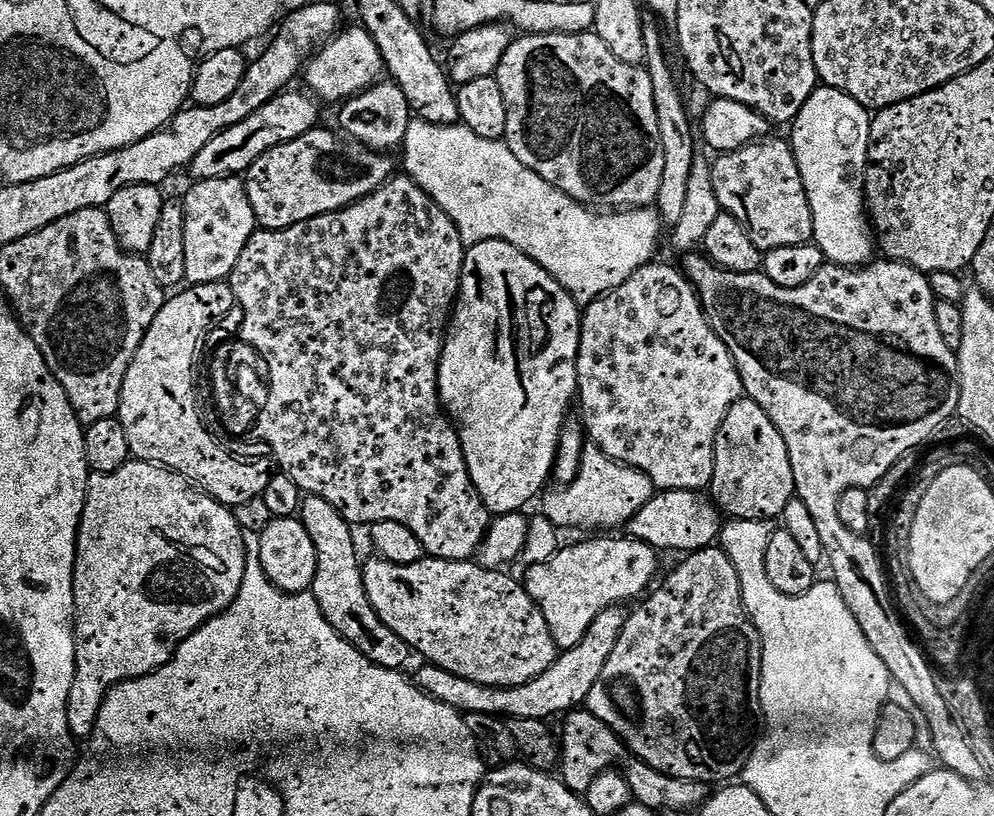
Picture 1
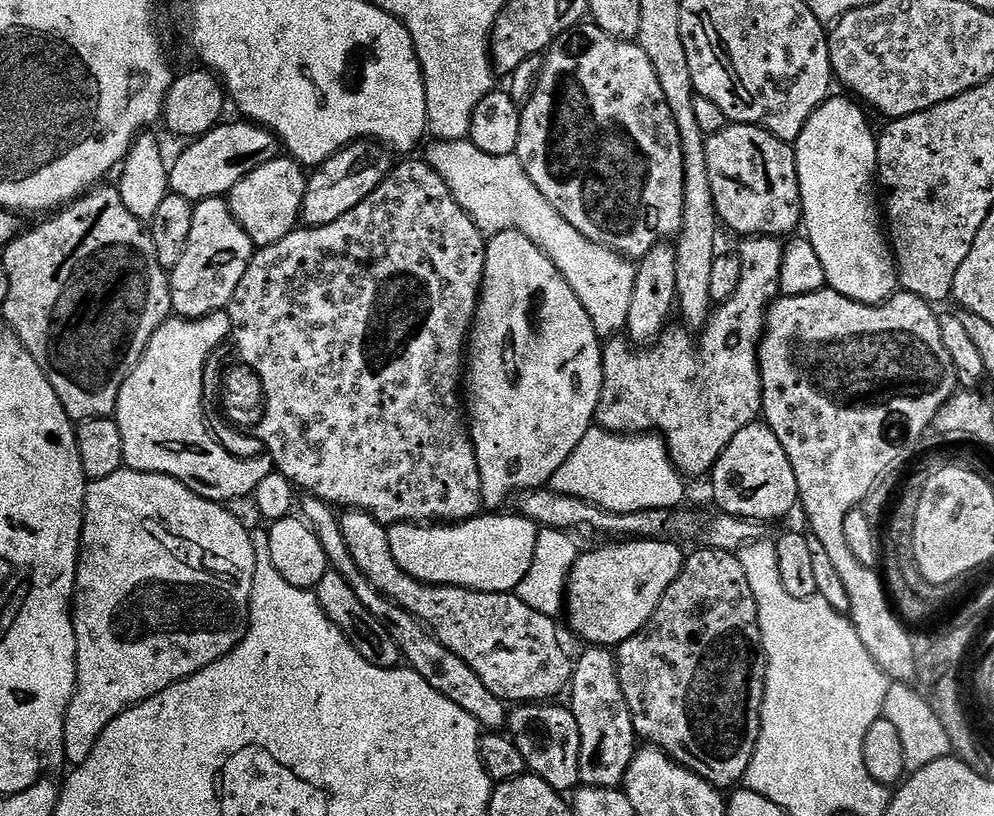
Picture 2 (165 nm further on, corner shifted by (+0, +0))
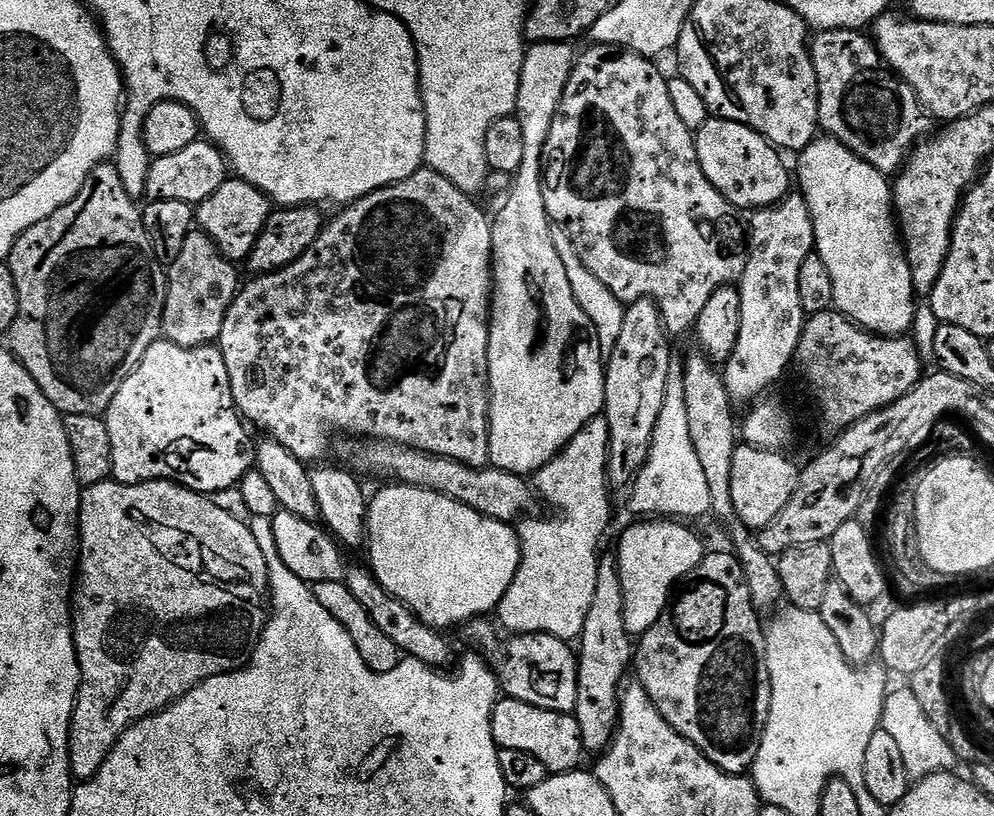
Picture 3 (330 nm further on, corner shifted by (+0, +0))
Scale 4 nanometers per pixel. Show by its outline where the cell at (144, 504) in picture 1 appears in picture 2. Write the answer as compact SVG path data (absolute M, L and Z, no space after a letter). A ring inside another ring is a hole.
M127 466L110 474L110 478L89 483L84 499L84 529L80 535L80 557L76 563L76 595L72 597L72 621L76 635L76 689L66 710L64 723L64 759L69 765L86 762L102 730L106 730L106 726L110 726L110 722L114 722L114 718L118 718L128 708L146 702L162 694L162 690L198 674L198 670L218 662L223 656L230 654L230 650L234 650L238 642L242 642L248 629L248 607L252 597L255 569L256 555L252 545L252 533L241 526L238 518L228 513L223 503L202 498L191 492L185 484L169 476L157 472L136 472Z

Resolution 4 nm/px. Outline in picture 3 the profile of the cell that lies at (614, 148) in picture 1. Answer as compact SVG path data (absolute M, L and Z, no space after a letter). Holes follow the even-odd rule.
M593 43L591 47L575 57L562 102L546 138L542 183L549 221L567 234L586 270L590 270L590 274L594 274L594 278L598 278L598 282L602 282L602 286L606 286L606 290L610 290L610 294L617 296L624 305L630 305L638 299L652 299L669 333L695 329L698 314L702 314L702 306L706 306L710 294L727 284L735 285L744 274L744 267L748 264L745 221L744 224L740 221L741 213L706 178L698 162L693 129L688 128L682 118L678 118L678 110L674 110L674 102L670 102L669 77L663 76L649 57L631 52L629 48L598 43Z

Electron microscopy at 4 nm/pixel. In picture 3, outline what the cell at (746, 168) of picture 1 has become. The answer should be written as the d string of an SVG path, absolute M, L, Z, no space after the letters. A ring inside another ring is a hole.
M710 118L702 127L695 129L694 139L698 162L706 178L737 210L768 208L789 195L790 168L784 165L785 157L752 128L738 122Z

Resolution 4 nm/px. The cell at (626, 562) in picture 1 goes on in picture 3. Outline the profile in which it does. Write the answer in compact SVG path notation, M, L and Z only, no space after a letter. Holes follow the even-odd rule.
M672 518L648 520L645 524L632 524L620 536L620 553L614 556L624 591L624 621L629 636L643 636L664 613L674 589L689 576L706 555L706 547L687 528L687 523Z

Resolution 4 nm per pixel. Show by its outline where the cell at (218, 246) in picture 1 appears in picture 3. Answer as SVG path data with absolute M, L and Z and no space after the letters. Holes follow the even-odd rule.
M193 230L186 238L186 243L182 245L182 254L178 254L178 258L167 269L168 293L164 307L163 339L183 348L197 348L219 341L222 322L238 291L236 268L237 265L220 253L220 247L203 230Z

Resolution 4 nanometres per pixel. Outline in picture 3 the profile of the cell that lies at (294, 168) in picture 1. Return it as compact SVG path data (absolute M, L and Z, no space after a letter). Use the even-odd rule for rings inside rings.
M239 178L225 179L223 186L195 209L199 227L220 247L220 253L233 262L247 261L254 250L269 216L274 211L273 201L252 184Z

